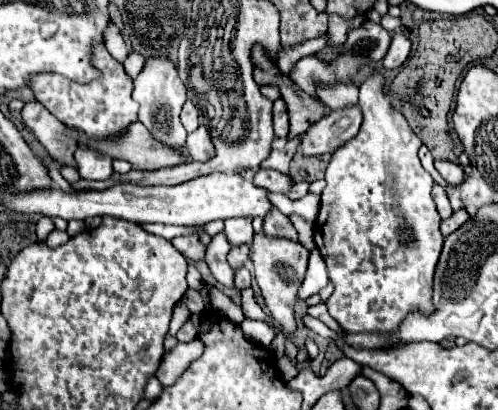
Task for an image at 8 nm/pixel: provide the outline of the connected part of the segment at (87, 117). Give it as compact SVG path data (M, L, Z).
M94 45L90 59L92 65L100 71L98 79L82 85L76 81L68 81L66 77L58 77L54 73L38 73L30 77L30 89L36 101L42 103L64 125L86 133L88 139L108 141L120 137L132 123L138 121L138 105L130 97L132 79L126 75L122 63L116 61L104 45Z

